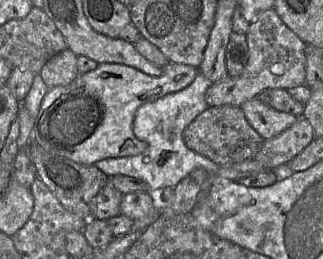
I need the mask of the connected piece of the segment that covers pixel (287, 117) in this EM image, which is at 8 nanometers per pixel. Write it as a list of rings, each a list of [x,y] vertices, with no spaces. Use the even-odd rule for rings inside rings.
[[[256,97],[240,107],[248,123],[265,141],[278,136],[299,119],[292,114],[271,108]]]

